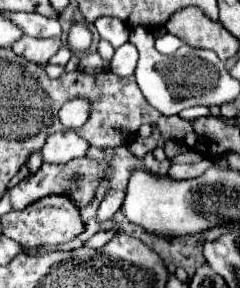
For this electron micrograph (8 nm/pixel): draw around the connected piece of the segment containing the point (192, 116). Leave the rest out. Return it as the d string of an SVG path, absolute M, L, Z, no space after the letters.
M198 106L198 107L191 107L191 108L182 110L179 113L179 116L186 120L195 120L199 117L212 116L212 114L210 113L208 108L203 106Z

